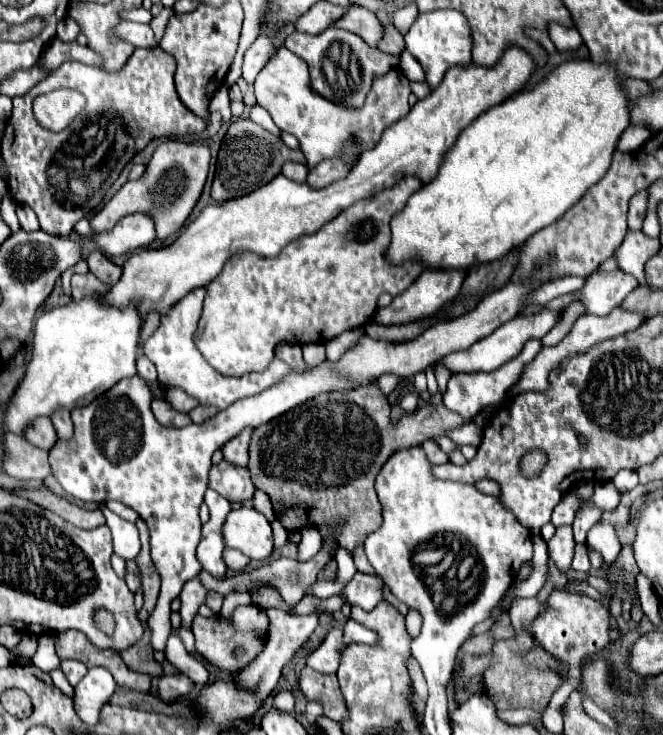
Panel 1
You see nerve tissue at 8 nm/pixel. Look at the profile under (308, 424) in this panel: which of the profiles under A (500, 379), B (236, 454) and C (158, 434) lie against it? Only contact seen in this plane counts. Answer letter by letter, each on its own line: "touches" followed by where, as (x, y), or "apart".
A: touches (454, 413)
B: touches (248, 448)
C: touches (311, 399)

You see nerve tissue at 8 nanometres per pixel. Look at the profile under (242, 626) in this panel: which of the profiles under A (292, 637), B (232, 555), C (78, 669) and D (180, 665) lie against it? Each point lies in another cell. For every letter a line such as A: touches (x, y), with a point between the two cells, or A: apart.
A: touches (257, 655)
B: apart
C: apart
D: touches (199, 657)

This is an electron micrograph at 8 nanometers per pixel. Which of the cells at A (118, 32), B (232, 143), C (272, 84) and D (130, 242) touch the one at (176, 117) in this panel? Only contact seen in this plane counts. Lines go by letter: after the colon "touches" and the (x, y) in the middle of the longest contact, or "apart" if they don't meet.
A: touches (142, 47)
B: apart
C: apart
D: touches (75, 223)

